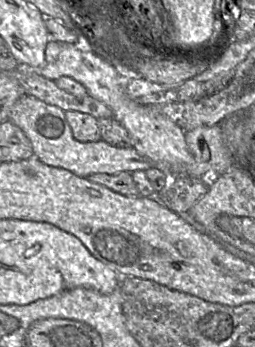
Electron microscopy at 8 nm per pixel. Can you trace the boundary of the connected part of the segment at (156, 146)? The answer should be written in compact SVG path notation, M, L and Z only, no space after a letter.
M85 40L86 44L62 44L62 49L61 52L59 53L57 59L55 62L51 63L45 63L44 66L39 68L39 74L42 75L43 77L49 79L49 80L57 80L60 77L66 76L74 79L75 81L81 83L84 85L87 89L88 95L91 97L103 102L104 104L108 105L111 110L113 111L113 118L117 120L122 126L128 131L129 136L132 140L132 147L143 157L149 158L153 162L168 162L168 163L191 163L191 154L189 153L188 147L186 145L185 141L185 131L183 131L178 125L176 125L174 122L172 122L169 118L167 118L165 115L159 112L158 108L155 107L155 105L143 105L136 103L129 99L126 95L126 85L129 81L129 79L134 79L134 78L129 78L127 74L131 74L133 72L132 69L124 64L121 60L119 60L117 57L113 56L109 52L105 51L101 47L90 43L89 41Z

